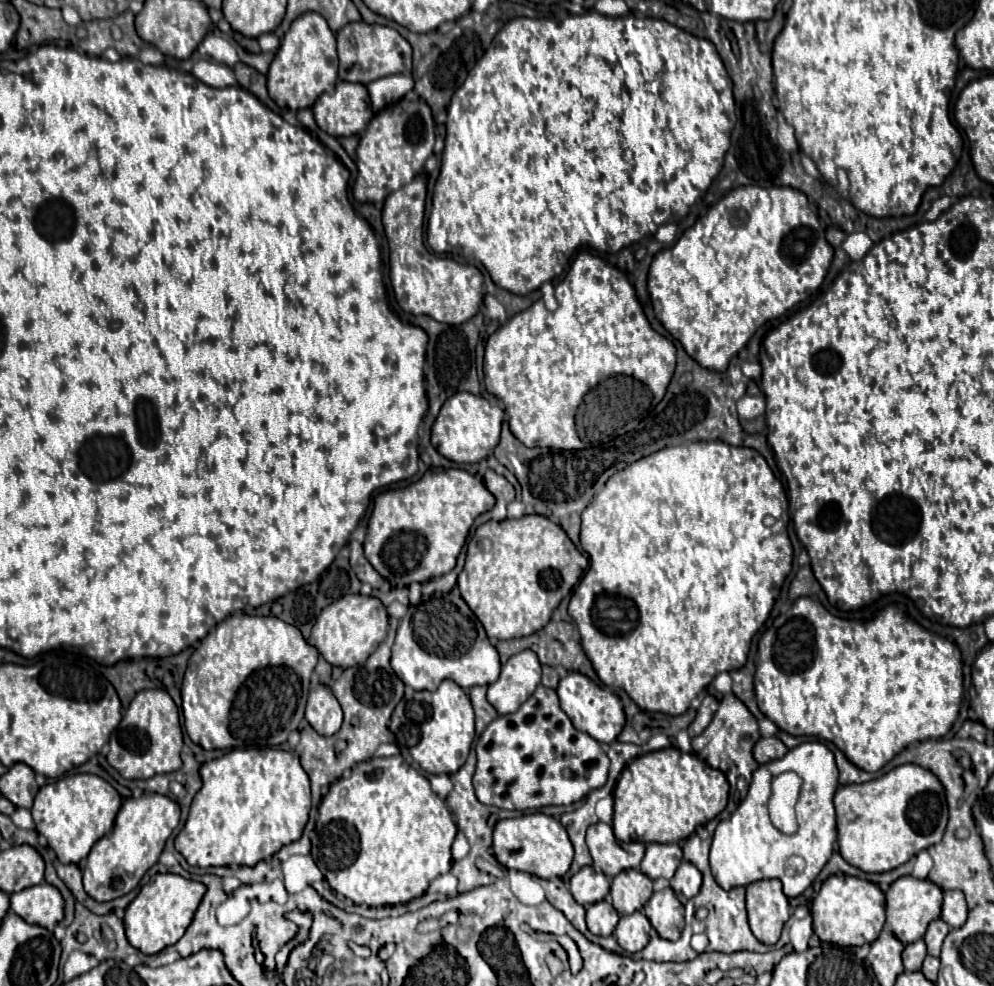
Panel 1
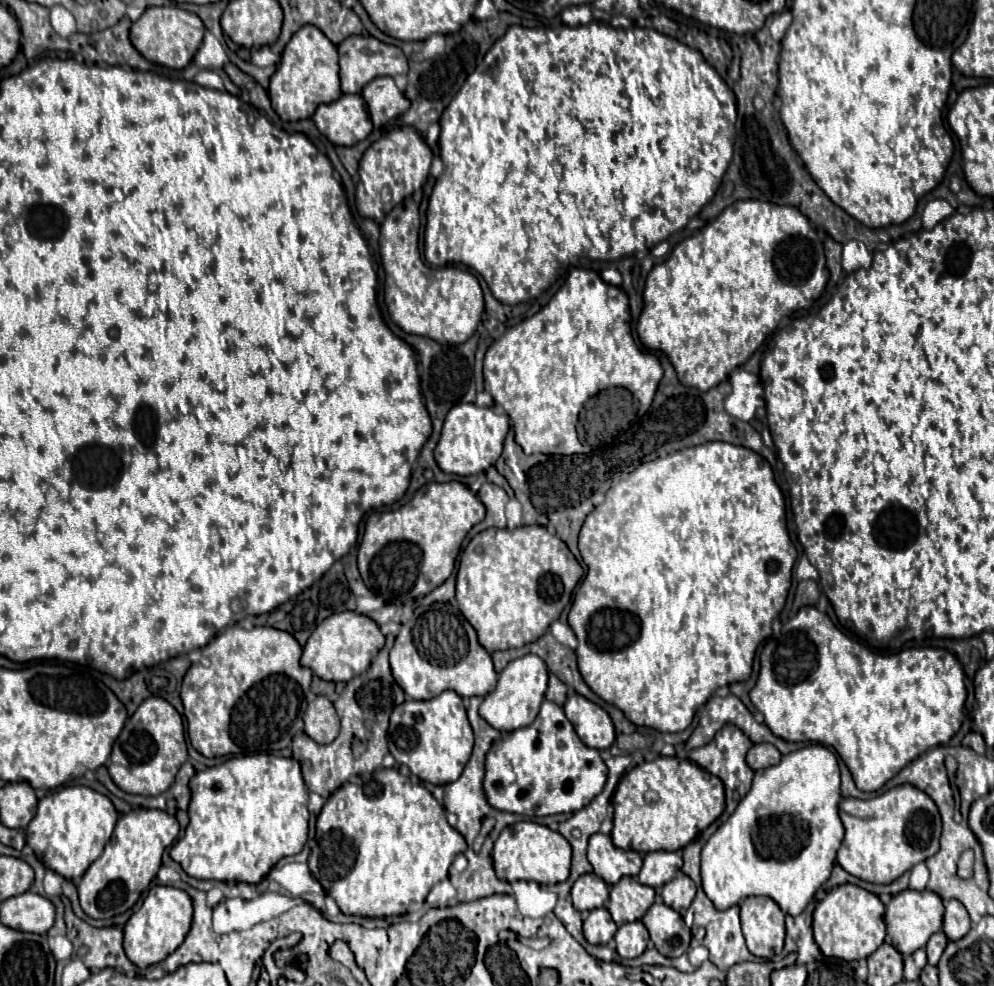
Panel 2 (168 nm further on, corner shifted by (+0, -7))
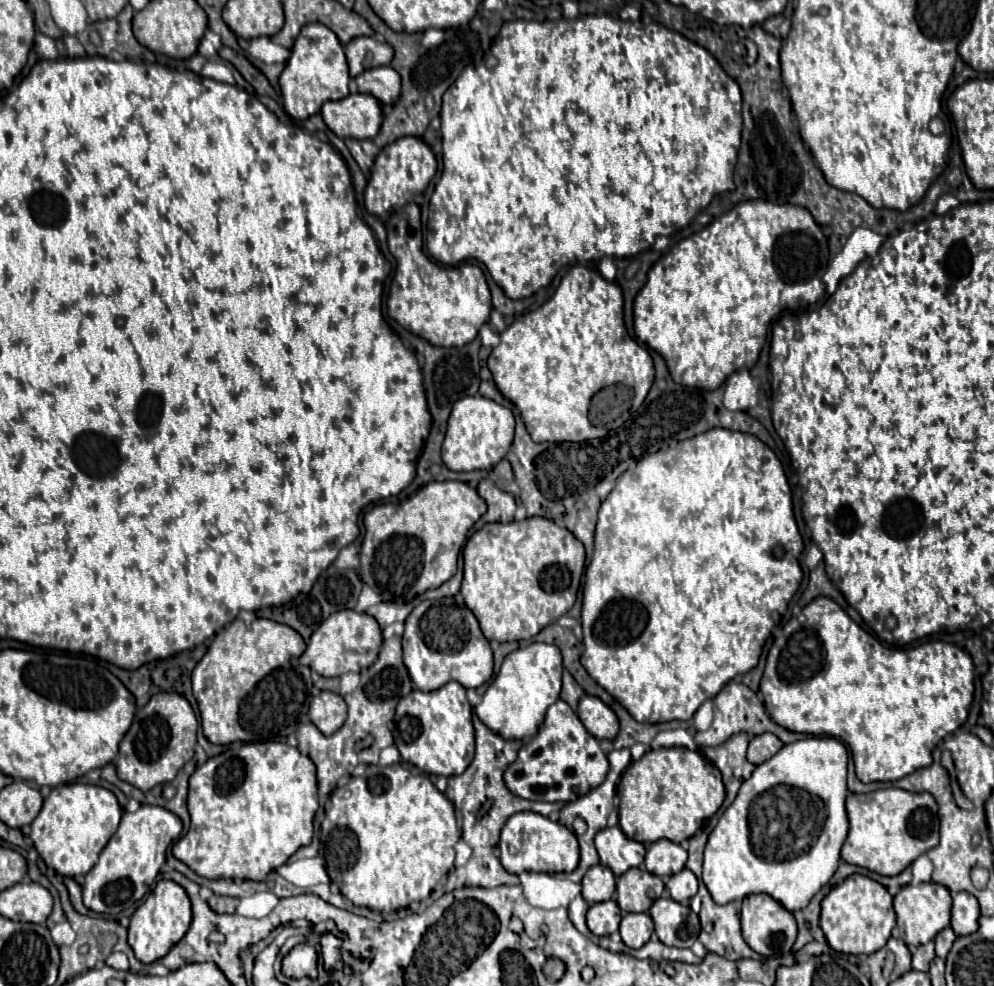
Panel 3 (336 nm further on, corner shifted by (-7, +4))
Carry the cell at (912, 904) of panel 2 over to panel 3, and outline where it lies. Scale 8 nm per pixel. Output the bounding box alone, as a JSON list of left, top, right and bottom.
[893,883,951,945]

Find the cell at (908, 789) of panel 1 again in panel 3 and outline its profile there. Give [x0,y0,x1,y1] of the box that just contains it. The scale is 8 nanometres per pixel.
[841,787,939,875]

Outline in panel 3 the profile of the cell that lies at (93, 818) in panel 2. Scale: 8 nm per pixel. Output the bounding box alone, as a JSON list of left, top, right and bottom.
[31,783,123,875]

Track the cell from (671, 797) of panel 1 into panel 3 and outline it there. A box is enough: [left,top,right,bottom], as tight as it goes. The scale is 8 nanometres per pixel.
[619,749,725,843]

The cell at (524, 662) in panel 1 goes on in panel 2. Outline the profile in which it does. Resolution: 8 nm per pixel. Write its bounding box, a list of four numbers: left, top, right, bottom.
[478,654,548,732]

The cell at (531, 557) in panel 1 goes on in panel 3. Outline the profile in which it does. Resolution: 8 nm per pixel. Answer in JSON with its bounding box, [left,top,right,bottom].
[461,517,585,641]

